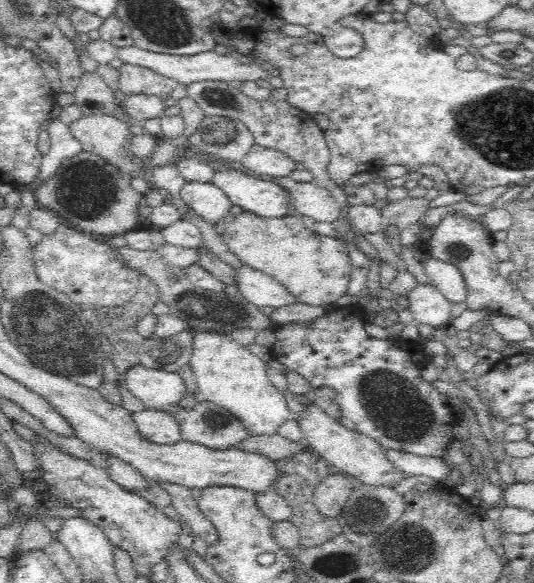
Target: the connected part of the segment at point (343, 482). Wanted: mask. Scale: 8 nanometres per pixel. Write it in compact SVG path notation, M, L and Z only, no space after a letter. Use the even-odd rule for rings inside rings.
M332 471L314 489L315 506L324 517L337 517L353 489L348 475Z

